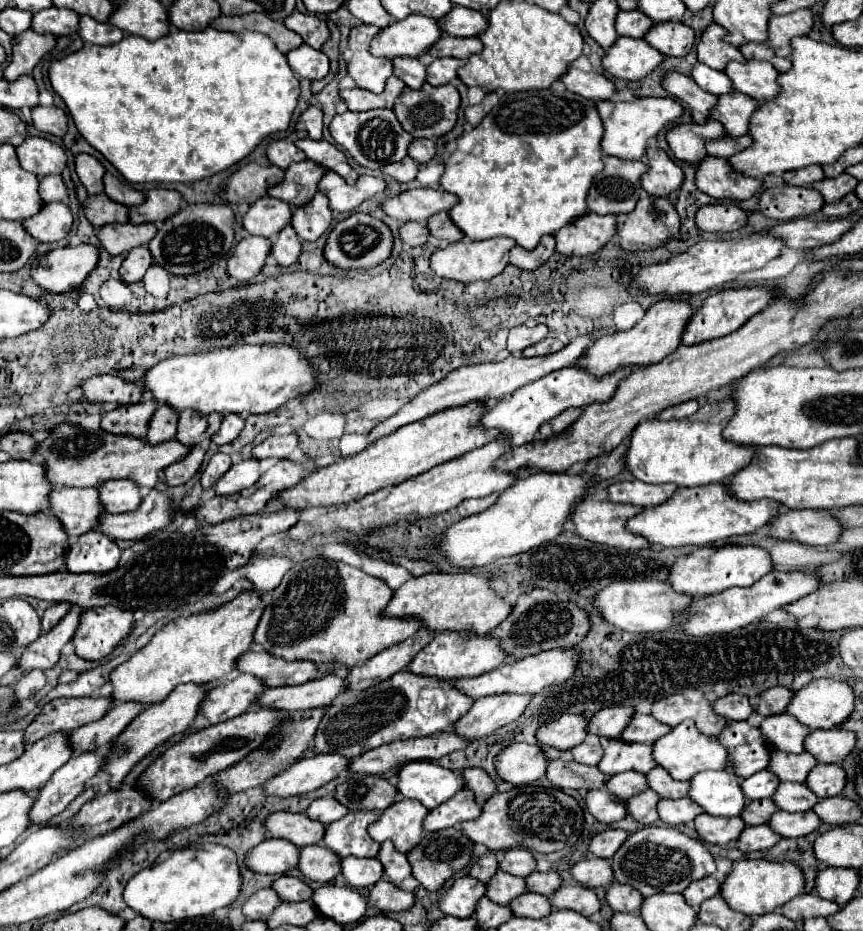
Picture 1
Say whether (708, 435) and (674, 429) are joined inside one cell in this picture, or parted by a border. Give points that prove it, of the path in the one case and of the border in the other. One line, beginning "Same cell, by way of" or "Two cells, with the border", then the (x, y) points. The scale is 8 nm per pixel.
Same cell, by way of (704, 432)

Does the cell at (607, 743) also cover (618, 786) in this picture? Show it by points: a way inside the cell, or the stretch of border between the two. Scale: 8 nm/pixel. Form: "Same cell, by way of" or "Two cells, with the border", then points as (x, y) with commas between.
Two cells, with the border (610, 777), (614, 776), (615, 774), (622, 774), (623, 772), (628, 771), (640, 772), (647, 775)

